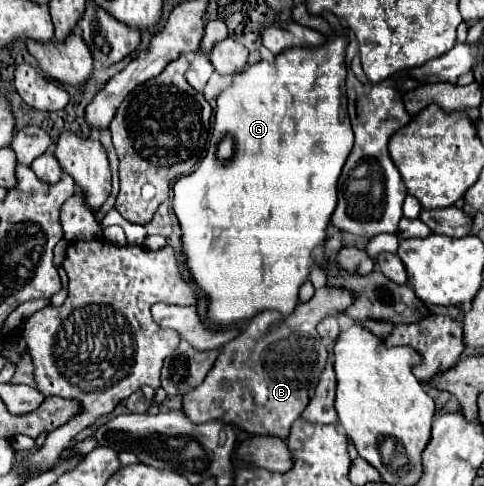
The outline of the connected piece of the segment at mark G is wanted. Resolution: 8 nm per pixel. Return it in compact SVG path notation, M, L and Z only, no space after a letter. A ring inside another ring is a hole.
M332 33L328 35L326 43L322 47L292 47L286 49L286 53L278 53L276 59L270 63L266 59L250 65L246 71L234 75L230 87L226 87L216 105L216 121L214 121L214 133L212 133L212 149L208 149L206 157L198 163L196 171L190 175L182 175L174 183L174 213L180 221L182 227L182 245L184 245L184 255L186 255L186 267L192 273L194 283L204 291L204 295L210 299L208 307L208 317L210 323L216 327L232 327L244 319L252 319L256 313L264 309L276 309L282 315L292 313L296 303L298 303L298 289L306 281L310 273L310 265L314 263L312 251L326 241L326 227L330 223L332 211L336 207L336 185L340 171L346 163L346 157L354 145L354 133L348 119L348 99L346 99L346 47L348 47L348 33L338 35ZM230 133L234 137L234 155L226 165L218 163L218 155L214 145L224 139L224 135Z

